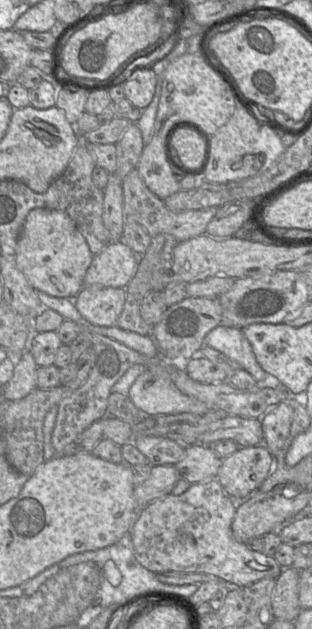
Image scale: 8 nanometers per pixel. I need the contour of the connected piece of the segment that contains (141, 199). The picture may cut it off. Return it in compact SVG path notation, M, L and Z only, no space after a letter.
M137 168L133 169L122 180L122 189L124 218L138 222L151 237L167 233L173 235L180 242L205 234L208 223L216 215L219 208L210 207L201 210L172 211L165 205L162 199L149 190Z

